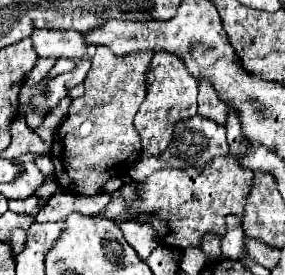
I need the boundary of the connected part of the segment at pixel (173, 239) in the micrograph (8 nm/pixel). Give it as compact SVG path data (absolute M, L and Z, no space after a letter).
M216 157L206 169L196 169L196 167L188 167L188 169L160 169L156 173L152 173L140 187L142 191L142 201L130 209L124 207L124 201L112 193L110 203L106 205L104 213L106 217L112 219L138 219L144 223L150 223L158 235L160 235L160 243L162 245L170 245L170 247L198 247L200 239L204 233L214 231L220 237L224 235L224 217L228 213L234 215L242 215L244 213L244 197L248 193L248 185L252 185L252 173L248 169L242 169L238 165L238 161L234 157Z

